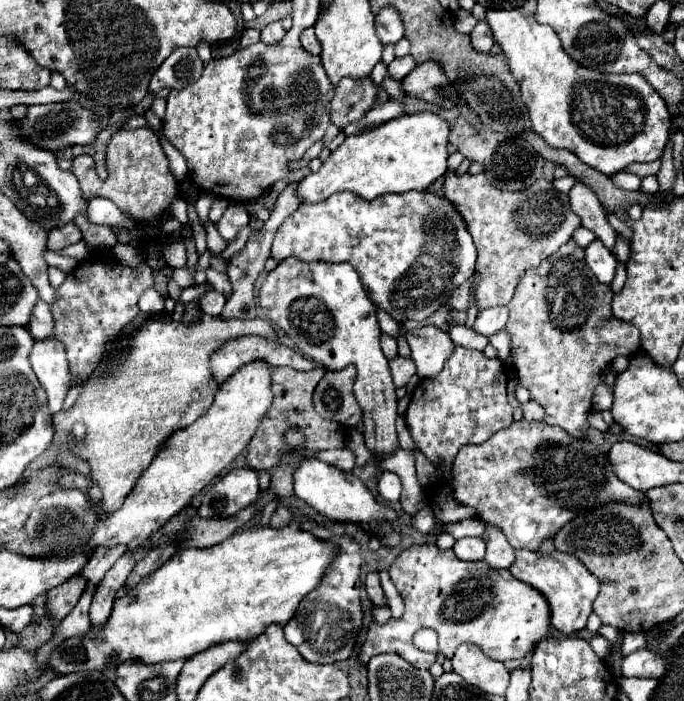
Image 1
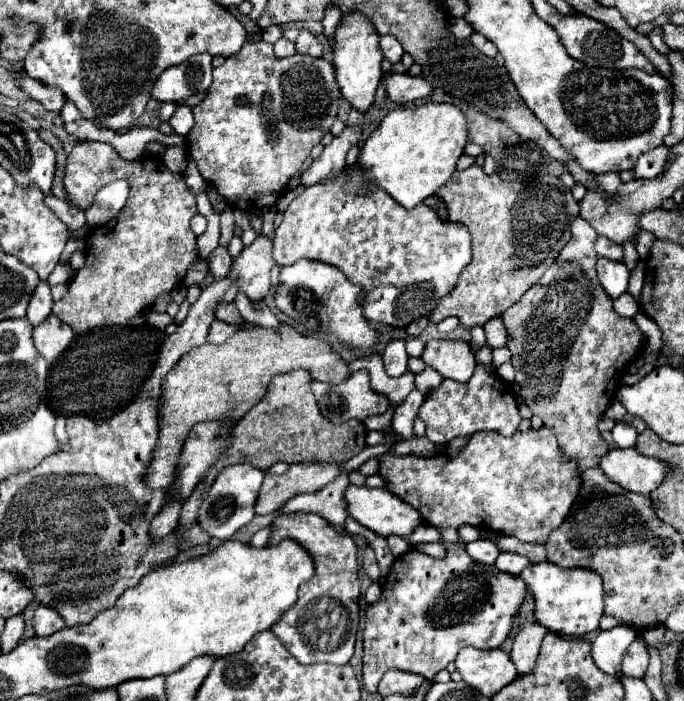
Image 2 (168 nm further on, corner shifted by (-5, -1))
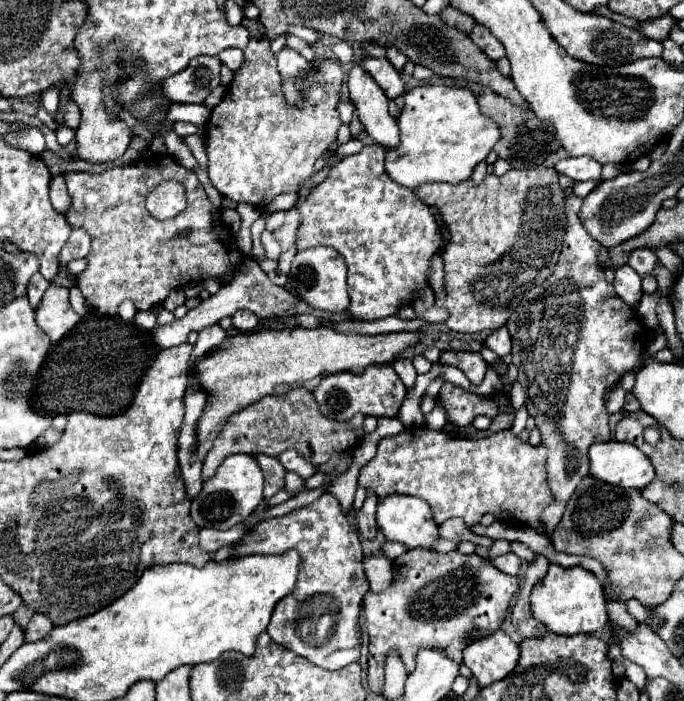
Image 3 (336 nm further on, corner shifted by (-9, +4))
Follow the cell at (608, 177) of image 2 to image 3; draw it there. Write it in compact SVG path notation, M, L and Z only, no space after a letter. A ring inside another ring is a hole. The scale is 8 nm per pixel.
M568 157L556 163L556 171L574 181L602 181L602 165L592 157Z

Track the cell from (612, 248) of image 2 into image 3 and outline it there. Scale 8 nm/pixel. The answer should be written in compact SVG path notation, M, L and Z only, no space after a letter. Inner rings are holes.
M634 249L634 253L628 253L628 265L640 275L644 275L644 273L654 273L658 259L650 249Z

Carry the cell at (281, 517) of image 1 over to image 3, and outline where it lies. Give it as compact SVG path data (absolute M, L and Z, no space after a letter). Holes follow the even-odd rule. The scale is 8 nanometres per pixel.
M324 493L314 503L294 509L282 517L262 521L240 541L234 555L278 555L288 549L296 549L300 553L300 575L294 591L276 605L268 625L268 635L276 643L328 671L336 671L358 661L362 635L360 605L368 591L368 581L362 567L358 531L352 523L348 523L332 493Z

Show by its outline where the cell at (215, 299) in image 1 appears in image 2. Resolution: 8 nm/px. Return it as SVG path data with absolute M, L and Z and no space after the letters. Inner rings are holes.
M220 304L216 310L216 318L222 322L228 322L228 324L240 324L242 322L242 316L234 304Z

